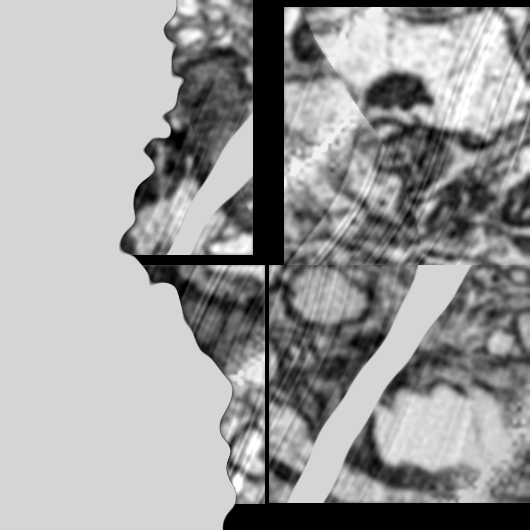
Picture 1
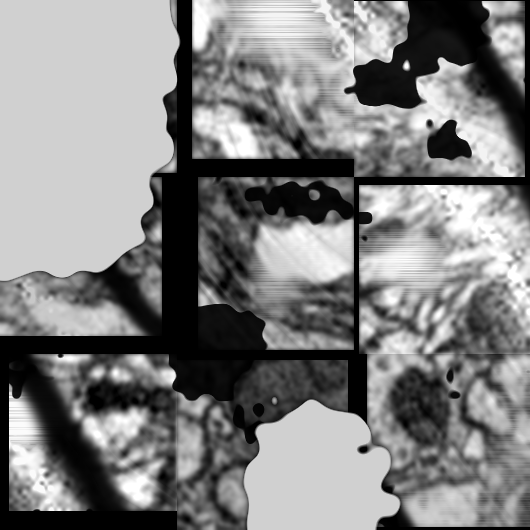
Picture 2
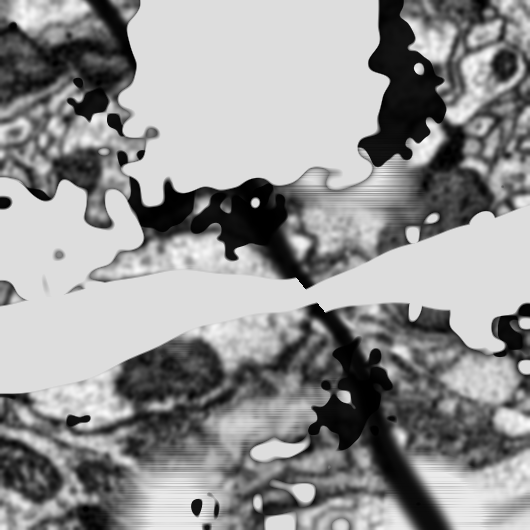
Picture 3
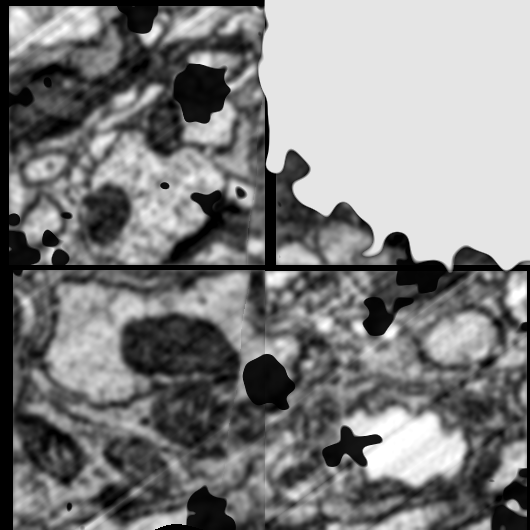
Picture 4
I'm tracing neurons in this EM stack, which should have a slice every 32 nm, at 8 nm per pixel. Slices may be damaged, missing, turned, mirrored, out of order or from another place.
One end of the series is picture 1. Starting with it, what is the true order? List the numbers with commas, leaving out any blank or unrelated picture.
1, 3, 4, 2

